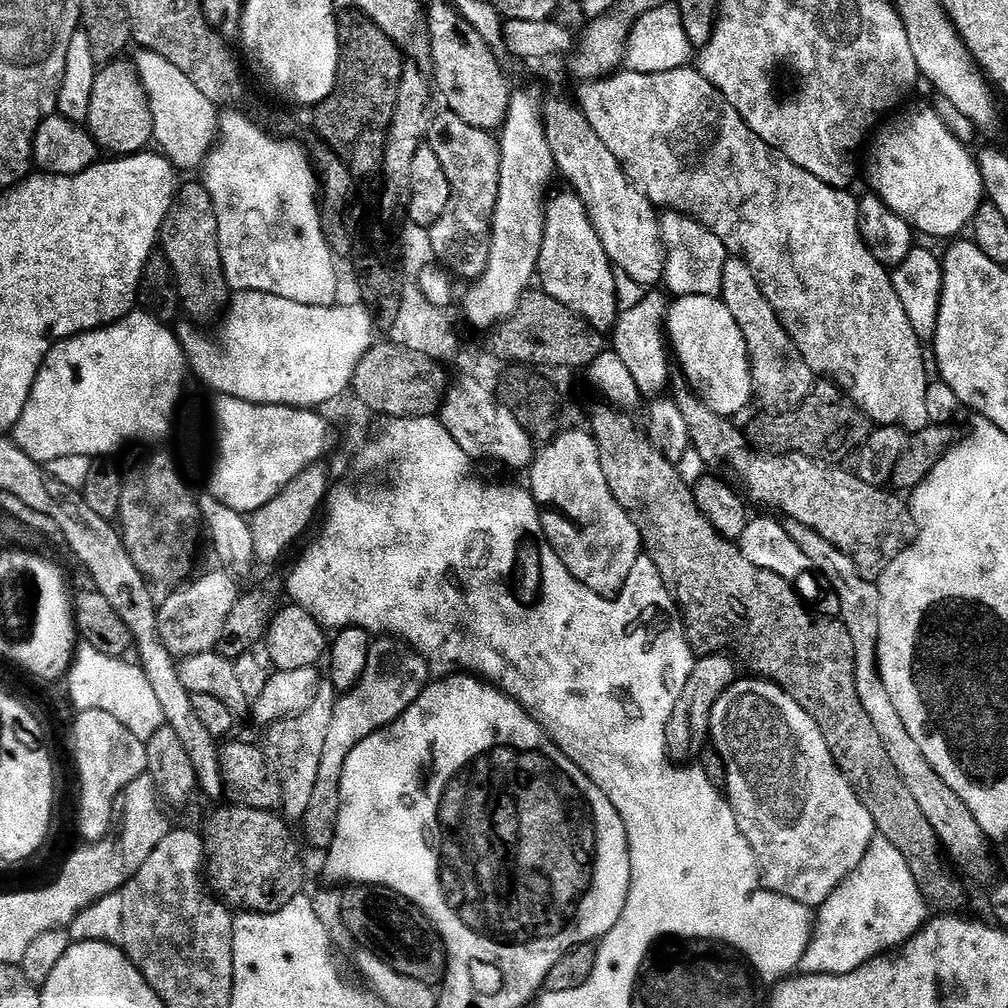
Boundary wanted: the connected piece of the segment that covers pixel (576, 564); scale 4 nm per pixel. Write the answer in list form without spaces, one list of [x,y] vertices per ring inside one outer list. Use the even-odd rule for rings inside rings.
[[[587,431],[564,432],[556,436],[544,449],[535,453],[530,465],[532,485],[530,491],[542,511],[540,521],[544,527],[544,538],[562,558],[566,570],[574,574],[578,582],[582,582],[599,596],[615,597],[624,588],[626,578],[630,578],[630,570],[634,570],[634,562],[642,555],[640,532],[634,522],[618,506],[614,494],[610,494],[610,486],[606,486],[606,474],[602,474],[602,462],[598,458],[596,440]]]

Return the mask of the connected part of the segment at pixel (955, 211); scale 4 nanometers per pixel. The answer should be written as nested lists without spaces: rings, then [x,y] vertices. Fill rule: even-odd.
[[[935,107],[907,108],[897,111],[888,118],[893,120],[885,119],[879,125],[880,133],[872,144],[872,165],[868,168],[868,180],[872,183],[871,191],[879,196],[882,202],[886,202],[886,206],[890,206],[894,214],[898,214],[907,224],[912,225],[917,233],[959,237],[963,233],[960,231],[963,228],[965,231],[971,225],[974,214],[986,200],[984,179],[980,173],[977,157],[971,156],[968,153],[969,145],[963,144],[945,126],[944,119],[936,113]]]

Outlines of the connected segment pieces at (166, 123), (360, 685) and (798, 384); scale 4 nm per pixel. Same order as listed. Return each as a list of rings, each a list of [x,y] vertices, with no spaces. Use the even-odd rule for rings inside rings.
[[[137,51],[134,71],[144,87],[152,115],[152,138],[155,147],[172,161],[177,169],[199,169],[208,159],[217,139],[220,118],[217,105],[213,104],[174,62],[166,62],[157,52]]]
[[[387,634],[373,639],[372,645],[368,647],[368,657],[364,659],[360,679],[349,692],[343,693],[337,699],[332,711],[330,731],[326,733],[326,747],[322,750],[322,763],[318,766],[318,782],[314,782],[314,795],[302,817],[305,836],[303,839],[306,844],[308,839],[310,847],[328,850],[334,842],[338,830],[338,814],[342,806],[342,770],[346,766],[346,758],[350,758],[350,750],[354,750],[358,742],[370,738],[370,734],[389,728],[420,697],[428,683],[428,662],[409,644]]]
[[[729,258],[726,262],[726,270],[722,270],[719,299],[724,301],[730,314],[734,314],[734,322],[738,322],[742,338],[746,338],[748,355],[752,361],[752,386],[755,395],[769,396],[774,403],[784,404],[780,406],[803,404],[814,387],[812,368],[802,358],[798,346],[794,346],[774,306],[766,302],[766,294],[762,294],[762,286],[758,286],[758,278],[754,278],[745,260]]]

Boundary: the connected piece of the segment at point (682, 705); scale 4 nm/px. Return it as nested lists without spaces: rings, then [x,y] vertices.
[[[716,652],[712,656],[697,659],[686,682],[686,690],[682,690],[682,698],[678,698],[678,706],[674,708],[674,714],[668,723],[668,751],[673,757],[681,758],[695,744],[703,745],[709,739],[712,711],[718,698],[722,698],[722,694],[726,694],[726,690],[730,690],[730,686],[734,686],[741,676],[741,665],[731,655]]]

